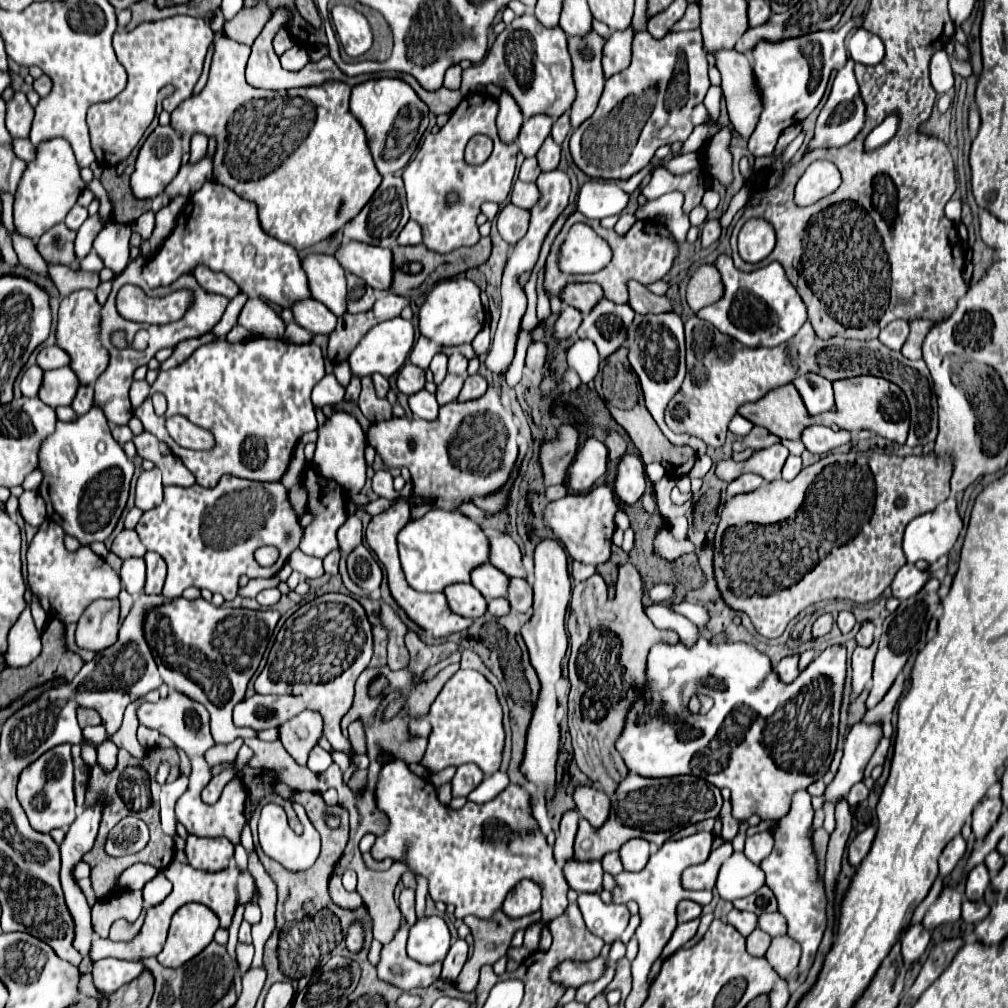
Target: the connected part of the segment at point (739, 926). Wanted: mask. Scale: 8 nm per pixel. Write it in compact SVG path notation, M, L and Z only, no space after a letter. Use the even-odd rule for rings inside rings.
M733 908L733 910L727 914L727 922L729 922L731 926L735 926L735 930L739 930L741 936L747 936L747 934L751 934L751 930L755 928L757 916L751 914L751 912L741 912L741 910L735 910L735 908Z

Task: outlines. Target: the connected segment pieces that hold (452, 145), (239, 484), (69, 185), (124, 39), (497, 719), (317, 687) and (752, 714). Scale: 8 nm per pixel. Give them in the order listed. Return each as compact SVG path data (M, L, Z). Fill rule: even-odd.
M475 92L463 98L459 102L459 106L451 112L447 124L437 132L437 134L429 134L425 138L425 142L421 144L421 148L417 150L417 154L409 160L409 164L403 168L403 176L405 178L405 192L407 192L407 208L411 212L411 218L415 222L419 222L421 230L423 230L423 244L435 252L451 252L455 248L461 246L473 246L475 240L479 240L479 230L475 226L475 218L481 212L481 204L491 200L491 202L503 202L509 192L511 192L511 182L513 182L513 174L515 174L515 158L517 158L517 144L505 144L501 142L501 138L497 136L497 128L495 128L495 114L499 112L497 100L487 96L482 92ZM475 134L485 134L493 140L493 152L487 158L485 164L481 166L469 166L463 158L465 146L469 142L471 136ZM449 192L457 192L459 194L459 202L453 206L447 206L445 196Z
M223 476L215 488L203 488L199 484L189 488L165 486L163 502L153 510L143 512L135 532L147 550L157 552L167 562L169 572L163 586L165 598L177 598L185 588L197 586L219 592L225 600L233 600L237 596L237 580L241 574L247 574L249 578L273 578L281 570L289 554L299 546L303 528L299 526L299 520L287 502L287 490L281 486L281 482L253 482L235 476ZM261 546L275 546L279 550L279 558L273 566L259 566L253 558L253 552Z
M51 138L47 142L41 142L37 146L35 160L27 162L27 168L19 180L17 192L15 192L15 204L13 204L13 224L17 234L37 240L41 234L45 234L51 226L63 222L67 212L75 206L79 194L89 186L100 202L98 214L104 220L111 218L113 205L100 179L85 183L79 176L79 166L75 162L73 150L67 140L63 138Z
M173 16L157 22L143 22L131 32L117 32L113 36L115 54L123 62L129 82L119 96L109 102L91 104L87 110L91 146L101 166L117 166L139 144L143 132L155 116L155 96L163 86L175 86L175 92L162 103L163 110L169 113L191 96L193 86L201 76L211 42L213 30L209 24L203 18L193 16Z
M459 670L439 692L435 702L431 704L431 722L423 718L415 718L409 722L409 734L415 738L427 738L429 746L425 752L425 768L429 772L441 772L447 766L461 766L467 762L477 764L485 774L493 774L499 770L501 754L503 754L503 710L497 700L495 688L489 680L475 670Z
M339 592L323 594L303 604L279 630L275 656L255 680L259 694L293 694L307 700L307 708L319 712L324 720L324 737L333 749L351 754L349 740L343 738L340 722L353 704L353 686L373 656L371 624L363 606Z
M681 640L675 644L657 642L647 654L647 688L637 702L637 712L629 712L625 718L627 722L615 748L631 774L643 778L673 778L699 772L709 784L731 790L731 806L737 820L747 820L753 814L761 820L779 820L789 810L791 794L823 778L829 770L837 746L845 670L847 649L844 645L825 648L793 684L783 684L771 668L769 658L745 642L711 644L709 640L697 640L695 646L687 646ZM695 690L715 690L715 704L705 716L689 710L689 698L697 694Z

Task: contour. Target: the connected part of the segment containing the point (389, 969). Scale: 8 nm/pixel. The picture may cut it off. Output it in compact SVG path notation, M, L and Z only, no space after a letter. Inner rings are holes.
M401 922L401 928L395 934L393 942L383 946L383 950L381 950L381 962L377 966L377 974L381 980L391 982L401 990L431 986L435 980L439 980L443 964L435 962L431 966L425 966L425 964L409 958L405 952L407 932L409 932L409 928L405 926L405 922Z

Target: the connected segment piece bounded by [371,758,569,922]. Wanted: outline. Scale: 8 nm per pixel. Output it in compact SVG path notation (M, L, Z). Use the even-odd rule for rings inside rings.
M395 758L393 762L383 764L379 772L379 780L375 786L377 808L389 814L389 826L383 836L379 836L371 848L371 856L375 860L391 858L393 862L405 864L413 874L427 878L429 896L437 902L453 904L457 918L465 918L473 914L477 918L489 918L495 910L501 908L507 892L519 880L533 880L543 890L541 902L541 919L551 922L565 914L567 910L567 880L563 878L561 868L553 858L553 848L547 844L545 836L539 830L537 820L531 814L531 796L521 786L507 786L501 794L497 794L491 802L473 804L467 802L461 810L449 810L449 806L441 804L431 780L413 774L407 762Z

